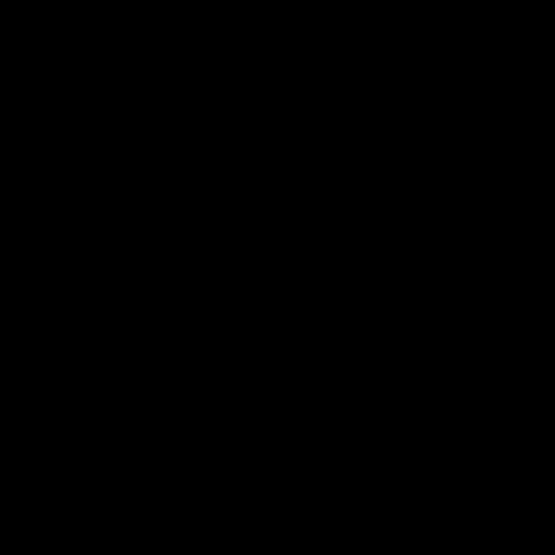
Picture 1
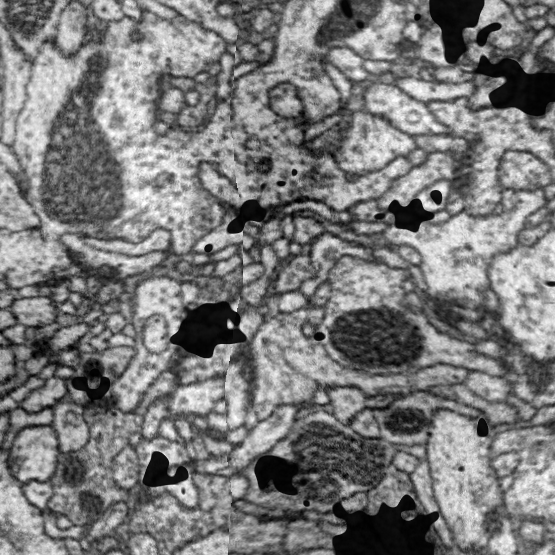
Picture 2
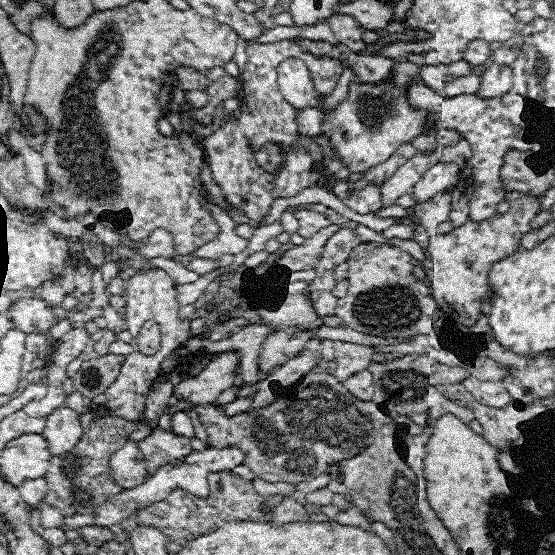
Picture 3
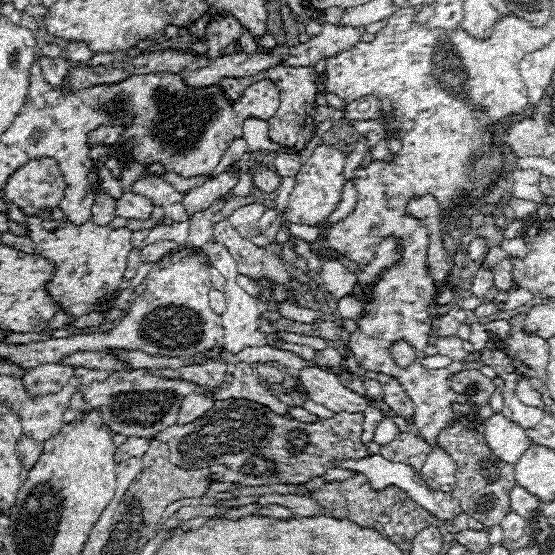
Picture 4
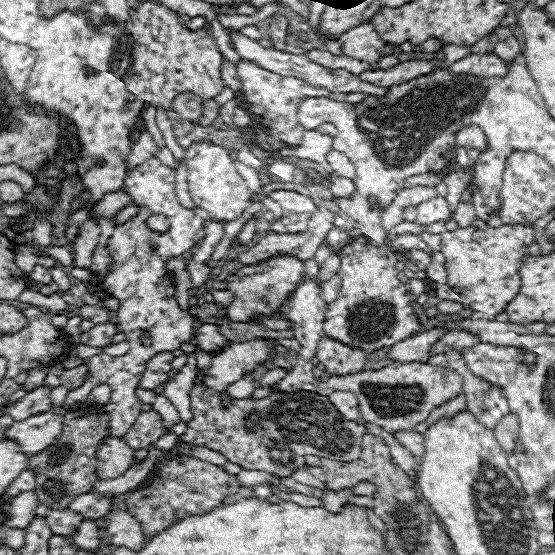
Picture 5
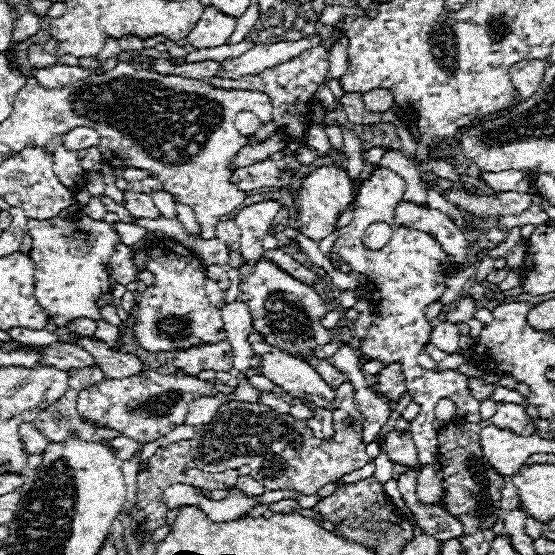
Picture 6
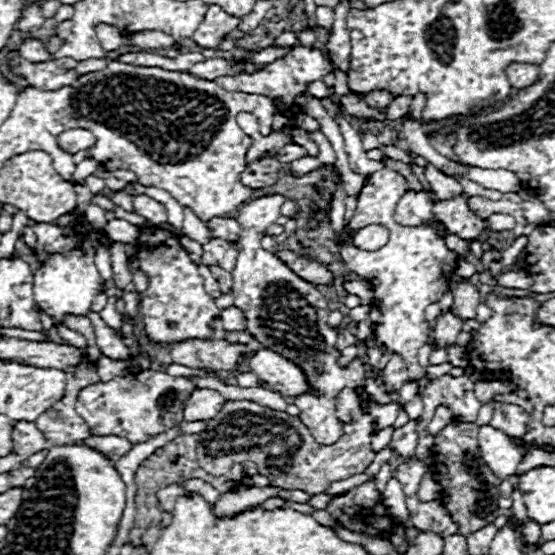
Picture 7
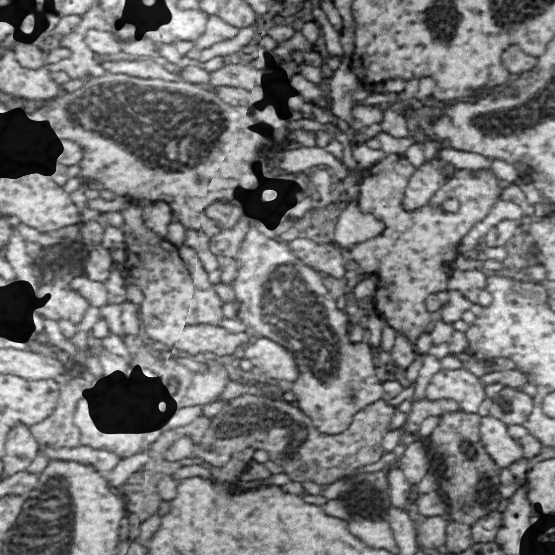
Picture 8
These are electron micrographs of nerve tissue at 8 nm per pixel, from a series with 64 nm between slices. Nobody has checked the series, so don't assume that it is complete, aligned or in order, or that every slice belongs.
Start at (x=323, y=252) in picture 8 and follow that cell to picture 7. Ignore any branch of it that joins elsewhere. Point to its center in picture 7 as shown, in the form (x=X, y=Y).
(x=316, y=274)

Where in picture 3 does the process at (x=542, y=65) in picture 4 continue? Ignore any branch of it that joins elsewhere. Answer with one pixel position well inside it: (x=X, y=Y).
(x=15, y=50)

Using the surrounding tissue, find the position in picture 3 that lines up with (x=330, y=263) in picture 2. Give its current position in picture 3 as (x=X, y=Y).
(x=344, y=250)

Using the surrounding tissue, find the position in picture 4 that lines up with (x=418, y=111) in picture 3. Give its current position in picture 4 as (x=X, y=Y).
(x=144, y=128)

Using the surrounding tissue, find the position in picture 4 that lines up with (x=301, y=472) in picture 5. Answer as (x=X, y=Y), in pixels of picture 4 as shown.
(x=240, y=479)

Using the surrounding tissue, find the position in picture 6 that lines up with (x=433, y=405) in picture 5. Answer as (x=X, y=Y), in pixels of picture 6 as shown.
(x=108, y=416)

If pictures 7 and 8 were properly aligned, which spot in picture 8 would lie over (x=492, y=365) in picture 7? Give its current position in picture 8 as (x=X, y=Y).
(x=495, y=354)

